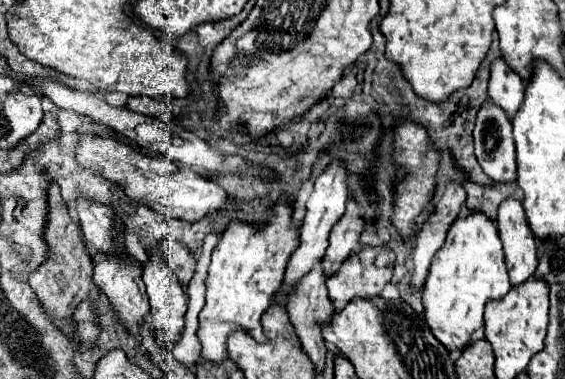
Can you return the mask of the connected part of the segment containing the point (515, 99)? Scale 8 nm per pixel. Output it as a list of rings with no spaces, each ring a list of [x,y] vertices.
[[[497,59],[491,65],[491,79],[489,79],[489,99],[505,111],[509,119],[519,111],[525,99],[525,83],[505,65],[503,59]]]

